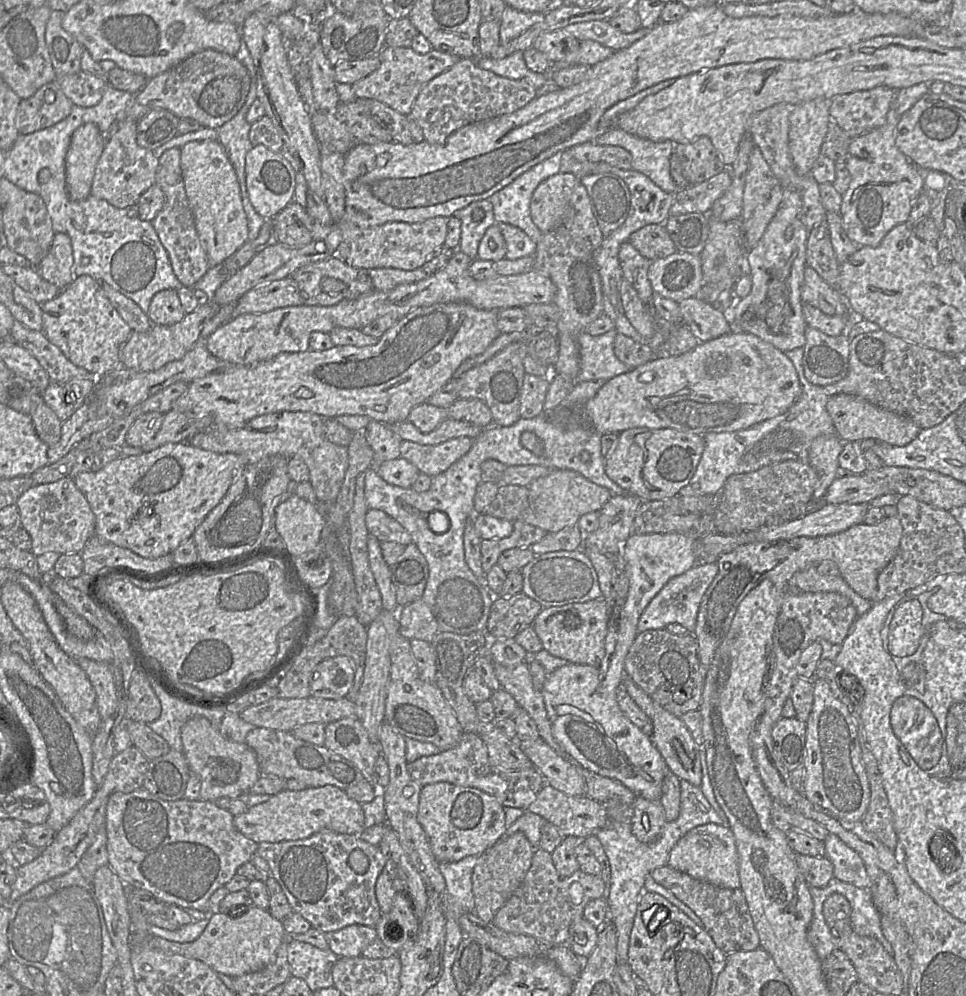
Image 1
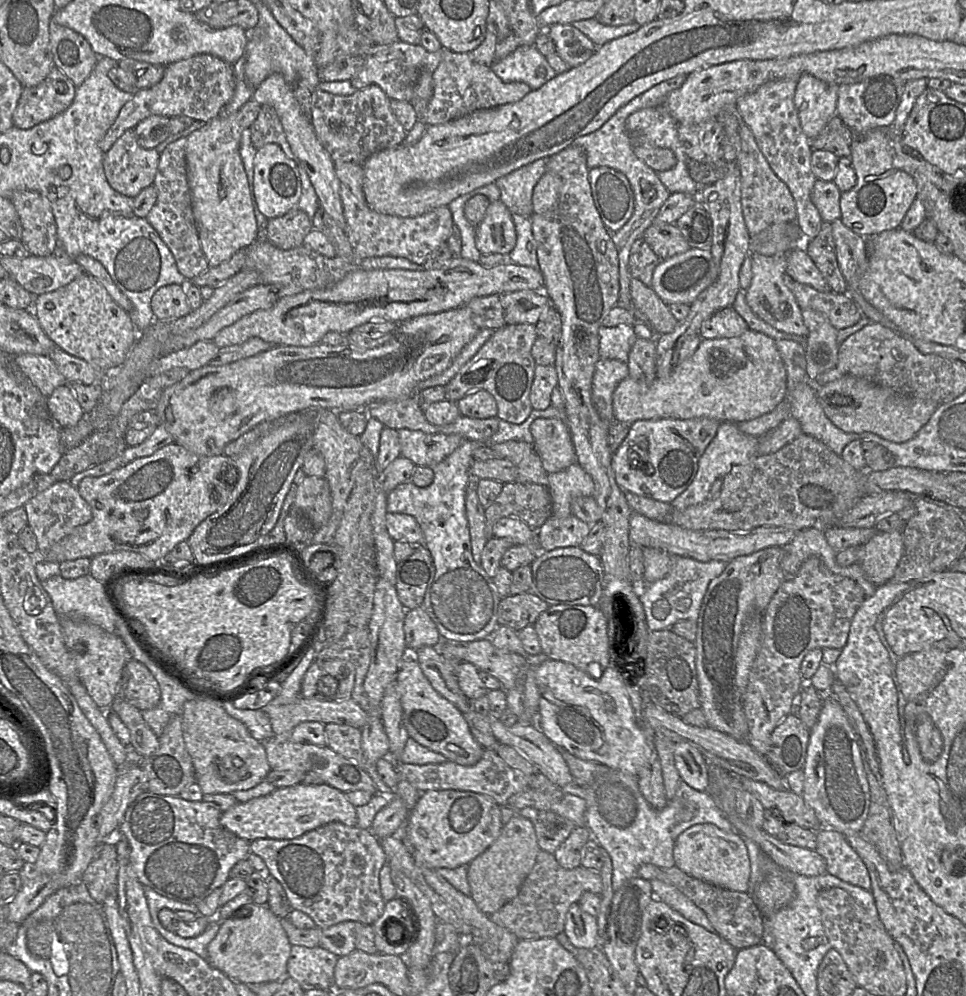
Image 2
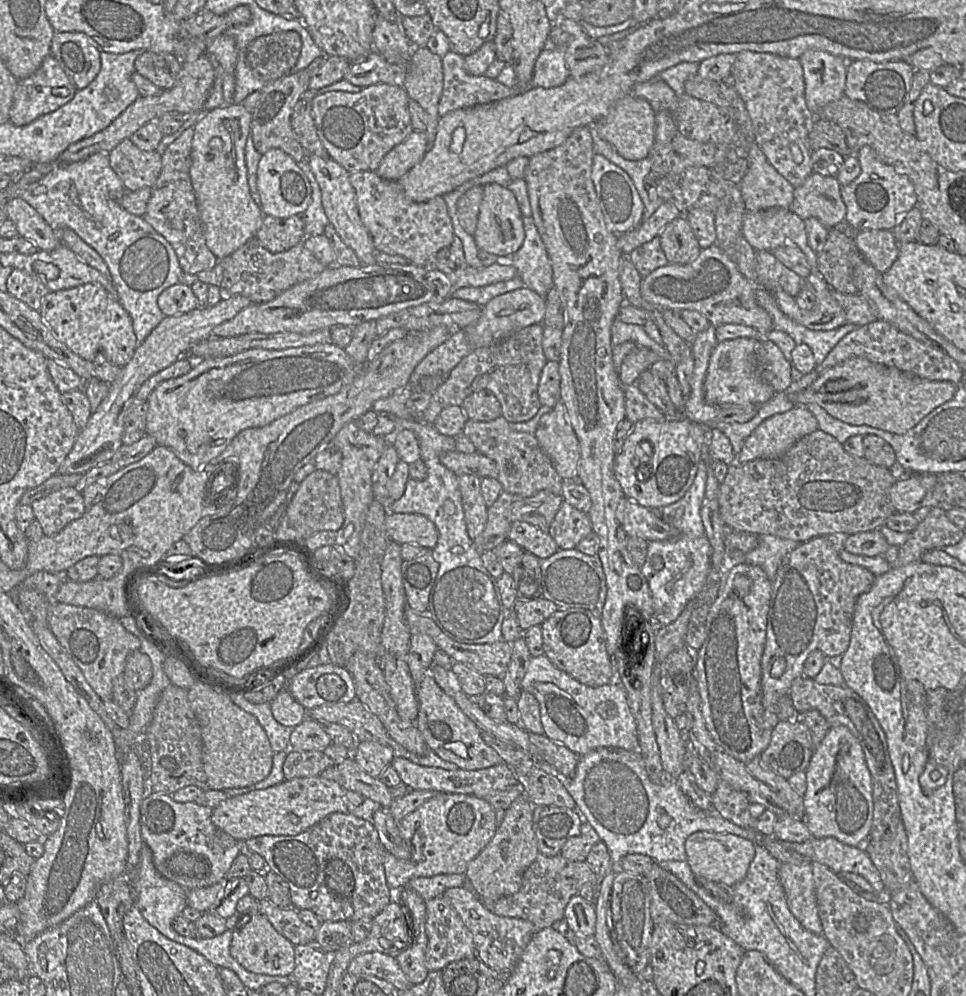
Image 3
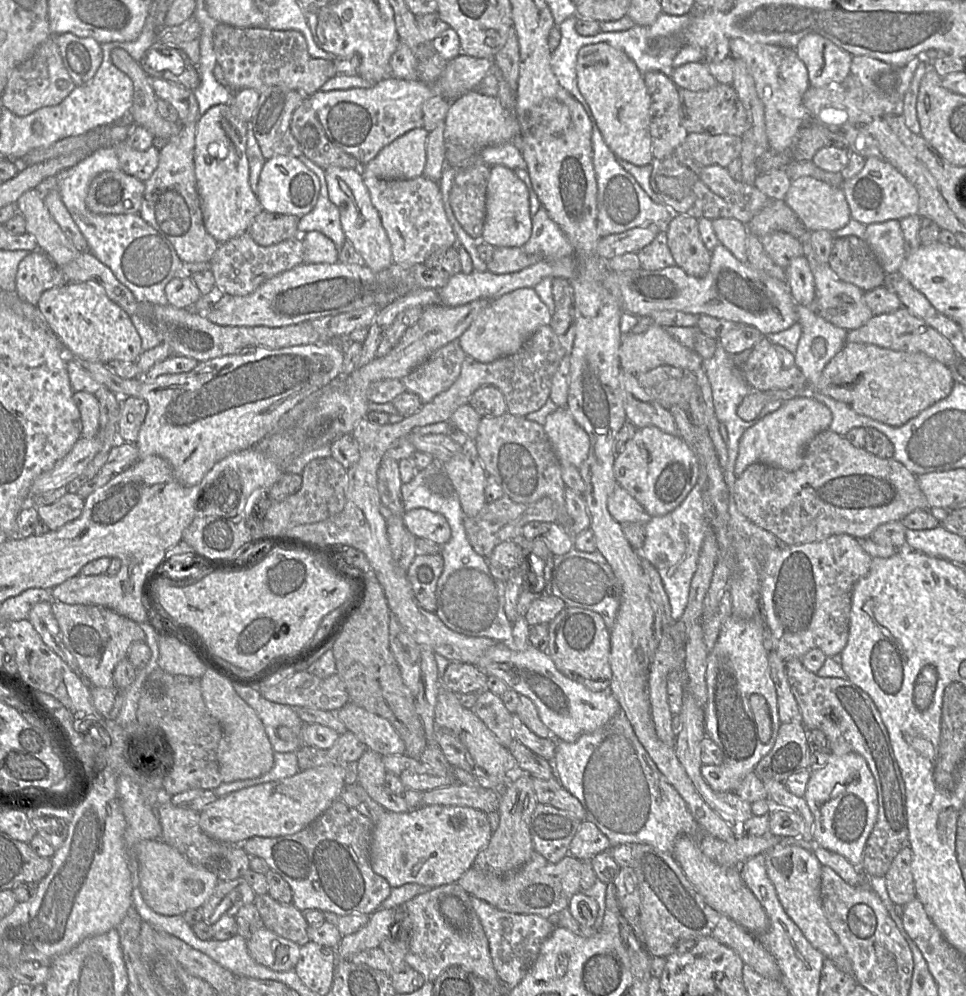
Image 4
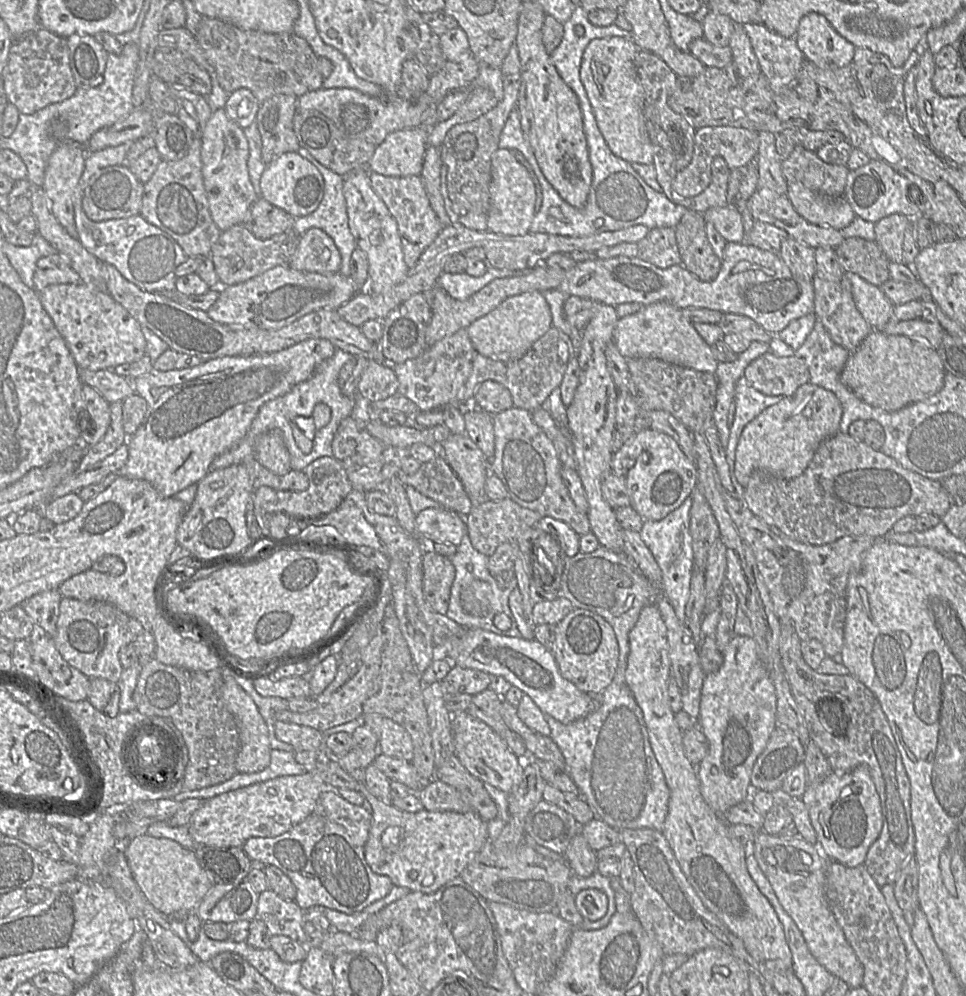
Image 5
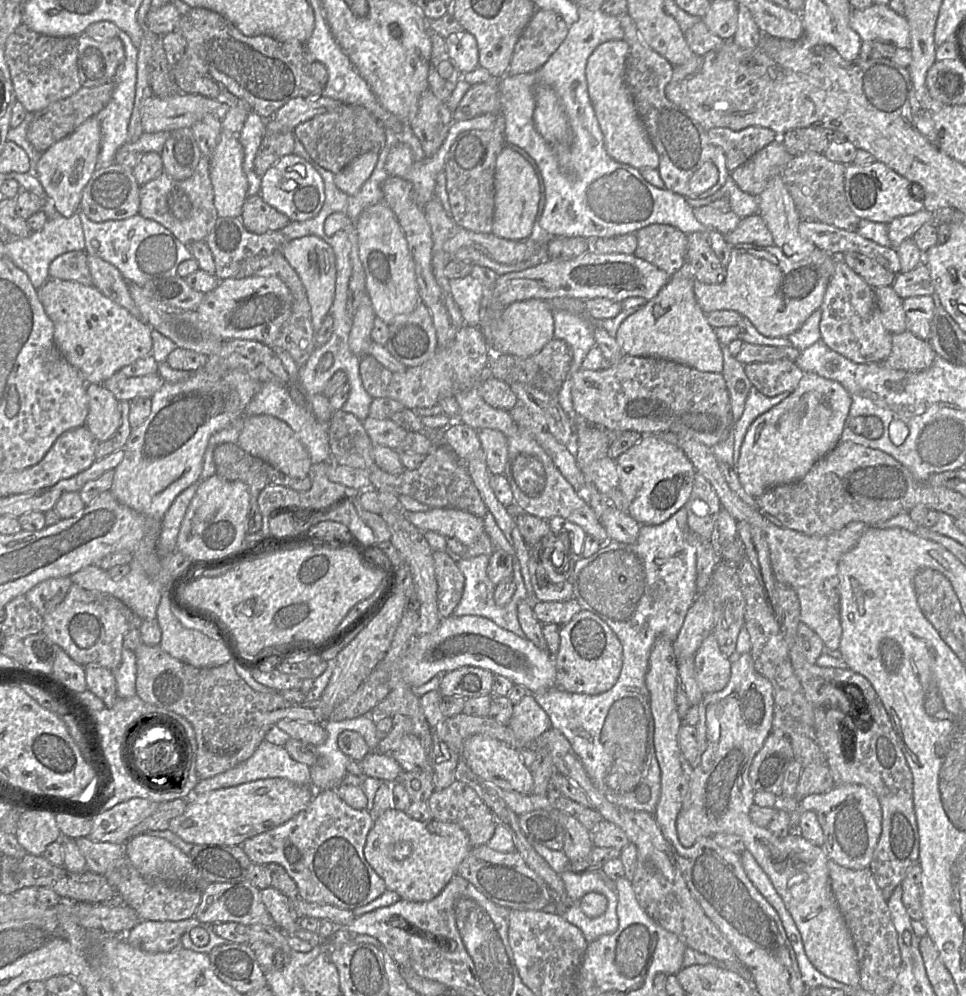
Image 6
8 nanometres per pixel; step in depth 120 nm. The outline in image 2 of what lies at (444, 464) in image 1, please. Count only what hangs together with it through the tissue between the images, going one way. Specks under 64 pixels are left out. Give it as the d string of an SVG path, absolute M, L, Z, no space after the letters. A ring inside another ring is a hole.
M398 431L401 456L415 466L434 467L443 461L463 442L460 435L426 434L422 431Z

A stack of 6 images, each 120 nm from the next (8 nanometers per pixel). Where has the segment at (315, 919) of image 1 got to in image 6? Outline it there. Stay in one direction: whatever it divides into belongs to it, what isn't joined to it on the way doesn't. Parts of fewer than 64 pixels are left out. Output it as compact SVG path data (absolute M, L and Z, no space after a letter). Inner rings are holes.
M325 789L321 791L316 791L314 798L308 804L308 806L304 810L296 814L293 818L271 830L268 830L245 840L242 843L241 847L253 864L266 866L268 864L274 863L282 866L287 872L287 874L296 883L298 887L298 897L303 901L309 903L328 904L338 908L354 910L374 901L387 890L384 880L373 870L373 868L370 866L364 856L364 846L368 833L373 826L373 823L374 820L366 809L354 809L348 804L346 804L333 789Z

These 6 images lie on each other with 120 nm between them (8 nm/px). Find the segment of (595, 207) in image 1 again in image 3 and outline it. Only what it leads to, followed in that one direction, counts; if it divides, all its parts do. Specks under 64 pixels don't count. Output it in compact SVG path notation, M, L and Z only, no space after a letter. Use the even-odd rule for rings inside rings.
M594 154L591 179L609 231L620 235L636 228L643 221L643 202L632 179L623 169L604 156Z

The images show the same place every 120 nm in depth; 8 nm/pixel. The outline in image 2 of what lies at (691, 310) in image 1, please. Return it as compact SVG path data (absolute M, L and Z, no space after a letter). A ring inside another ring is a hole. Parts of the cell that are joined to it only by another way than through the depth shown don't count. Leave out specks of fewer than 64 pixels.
M726 307L704 321L698 335L702 339L733 338L747 330L747 323L742 317L732 307Z

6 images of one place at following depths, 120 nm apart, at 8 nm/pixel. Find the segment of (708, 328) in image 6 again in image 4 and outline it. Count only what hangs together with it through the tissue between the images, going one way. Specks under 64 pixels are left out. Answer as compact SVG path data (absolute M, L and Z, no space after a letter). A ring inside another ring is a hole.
M654 323L644 333L624 335L619 348L619 358L621 369L634 375L662 365L680 367L696 372L702 368L703 361L703 358L693 349L682 345L669 335L665 327Z

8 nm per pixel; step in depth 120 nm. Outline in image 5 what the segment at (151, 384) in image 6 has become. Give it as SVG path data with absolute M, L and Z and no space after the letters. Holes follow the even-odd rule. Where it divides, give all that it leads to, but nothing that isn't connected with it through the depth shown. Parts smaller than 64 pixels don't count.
M80 370L83 385L96 389L108 403L123 402L136 394L132 379L119 376L113 370Z

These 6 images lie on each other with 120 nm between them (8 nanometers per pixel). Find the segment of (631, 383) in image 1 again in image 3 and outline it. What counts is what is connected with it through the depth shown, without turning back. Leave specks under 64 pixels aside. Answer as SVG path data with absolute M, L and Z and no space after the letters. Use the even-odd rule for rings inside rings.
M735 338L718 342L712 350L704 380L704 400L710 405L762 405L775 394L773 388L764 382L756 369L755 351L760 340Z

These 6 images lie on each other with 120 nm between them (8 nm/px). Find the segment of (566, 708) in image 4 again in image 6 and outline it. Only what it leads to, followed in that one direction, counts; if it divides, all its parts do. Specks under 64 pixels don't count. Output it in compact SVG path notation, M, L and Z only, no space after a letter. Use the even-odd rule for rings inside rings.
M453 615L442 619L439 626L431 633L416 637L399 660L400 678L410 687L416 688L427 683L434 676L444 674L463 666L479 667L491 673L504 676L515 685L522 685L528 693L541 693L557 687L554 657L549 651L536 647L525 637L499 627L490 619L465 615Z

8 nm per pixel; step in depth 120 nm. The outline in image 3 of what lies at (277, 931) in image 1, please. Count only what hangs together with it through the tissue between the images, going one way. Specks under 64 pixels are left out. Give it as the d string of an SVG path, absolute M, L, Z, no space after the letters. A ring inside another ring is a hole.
M260 912L252 916L244 915L240 918L245 919L245 922L244 926L239 927L241 921L238 921L237 928L232 931L231 956L249 972L269 976L291 977L295 967L295 946L279 934Z

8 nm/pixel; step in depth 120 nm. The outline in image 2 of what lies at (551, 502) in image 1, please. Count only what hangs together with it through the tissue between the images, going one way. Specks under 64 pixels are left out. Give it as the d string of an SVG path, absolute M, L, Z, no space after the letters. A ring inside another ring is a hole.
M578 463L548 474L547 489L552 500L552 516L565 518L571 515L571 502L576 497L593 496L594 481Z

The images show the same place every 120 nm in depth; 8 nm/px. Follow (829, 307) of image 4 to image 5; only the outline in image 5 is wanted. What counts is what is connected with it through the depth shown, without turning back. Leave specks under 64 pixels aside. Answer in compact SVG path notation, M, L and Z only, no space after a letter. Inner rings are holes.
M845 272L845 277L851 284L853 299L859 312L873 330L882 331L892 315L892 302L880 287L866 282L858 275Z

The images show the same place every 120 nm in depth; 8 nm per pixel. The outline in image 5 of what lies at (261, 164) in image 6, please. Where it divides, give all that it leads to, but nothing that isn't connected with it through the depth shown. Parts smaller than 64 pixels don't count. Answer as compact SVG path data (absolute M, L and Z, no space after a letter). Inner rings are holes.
M278 94L259 106L255 121L262 140L262 159L266 165L280 155L297 152L300 148L293 130L297 99L294 95Z

